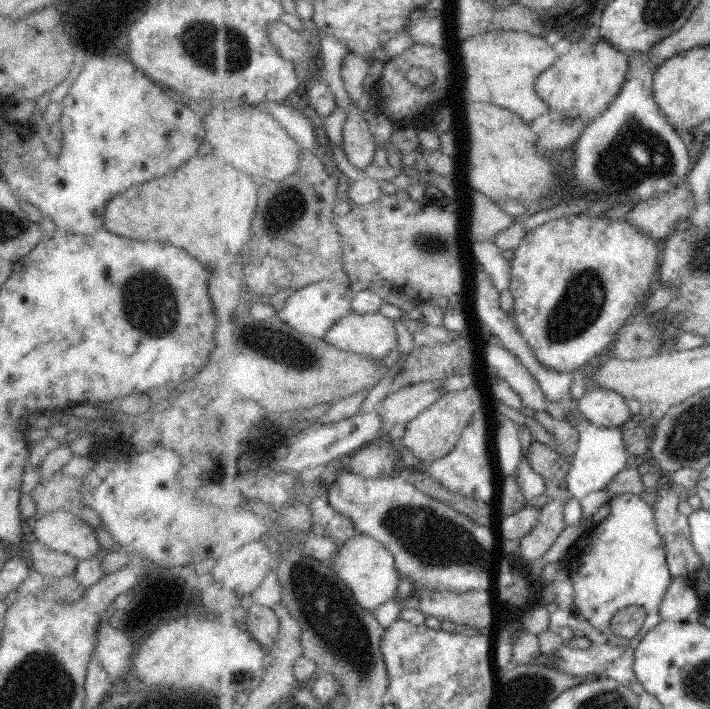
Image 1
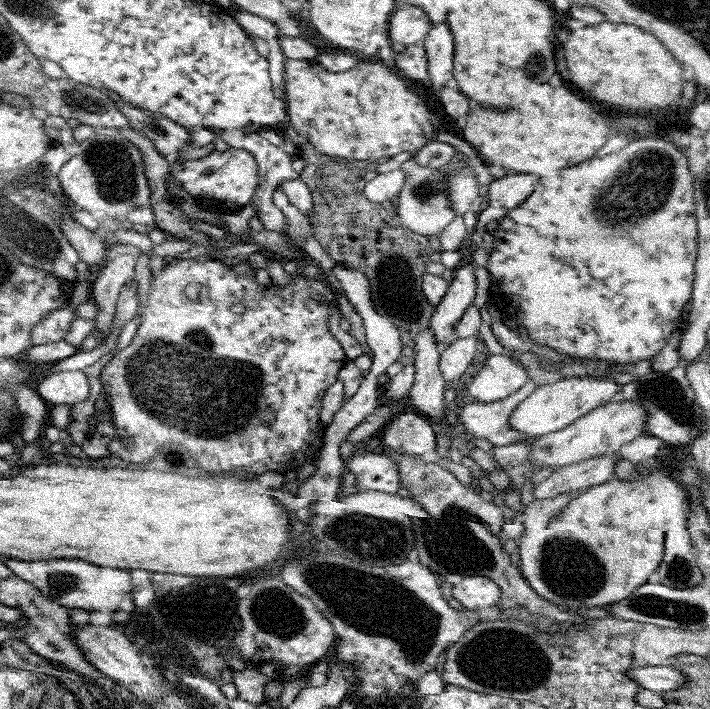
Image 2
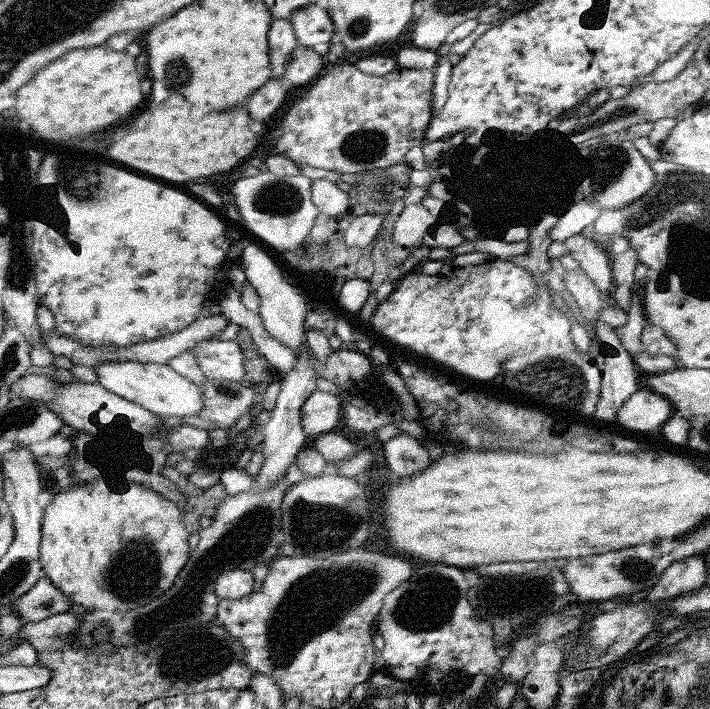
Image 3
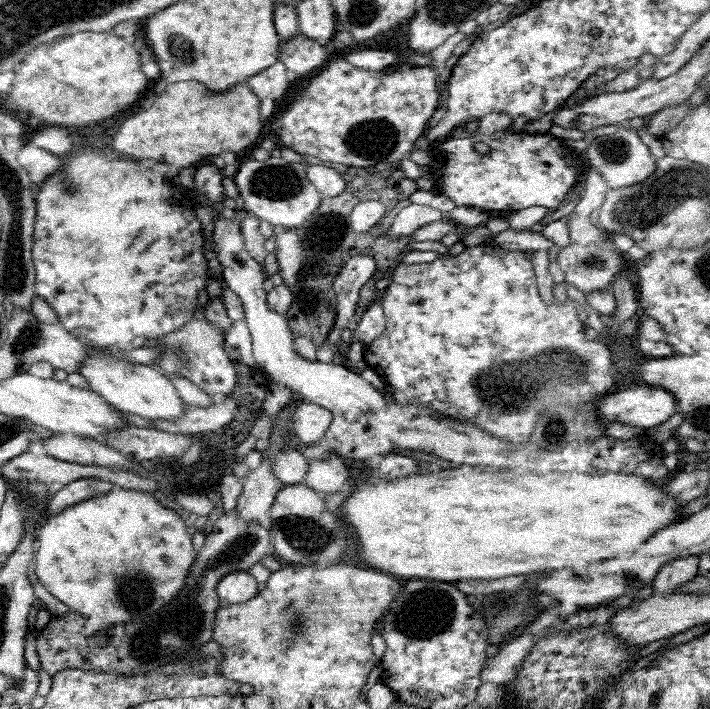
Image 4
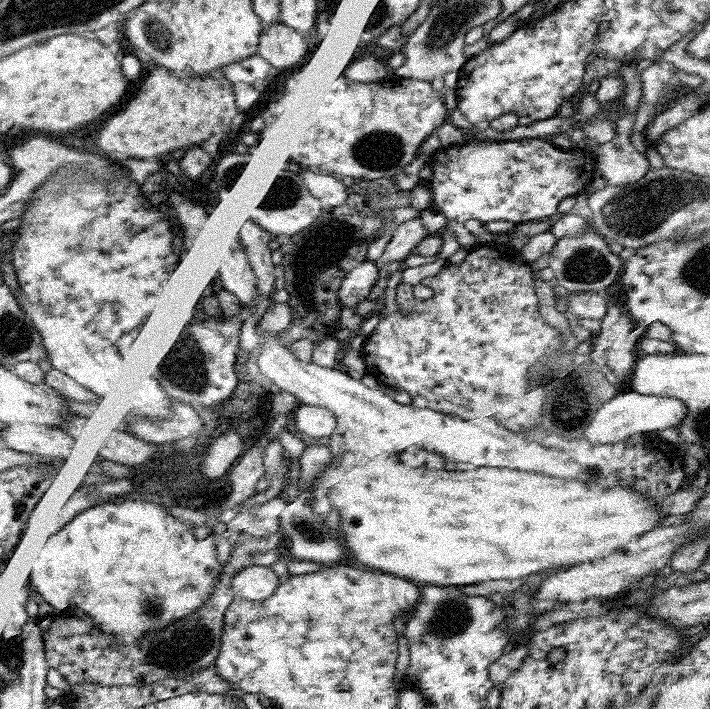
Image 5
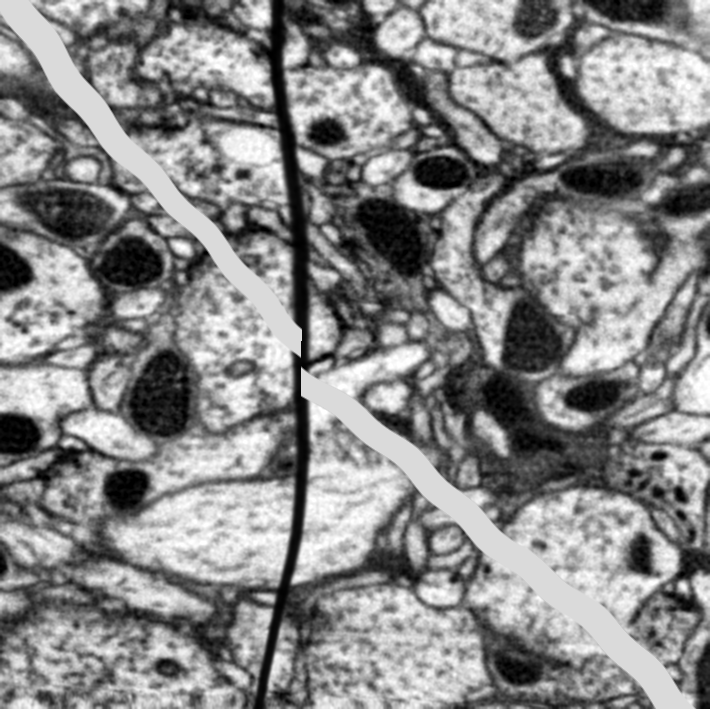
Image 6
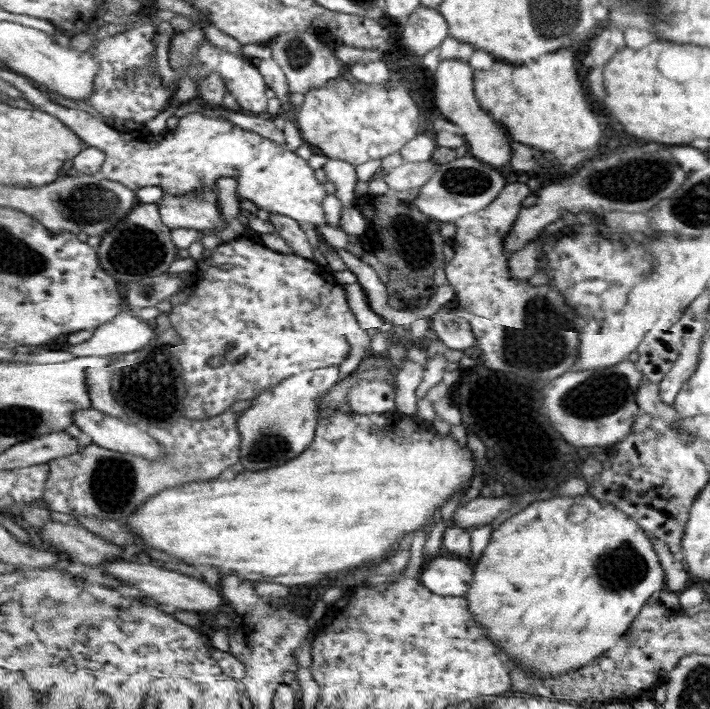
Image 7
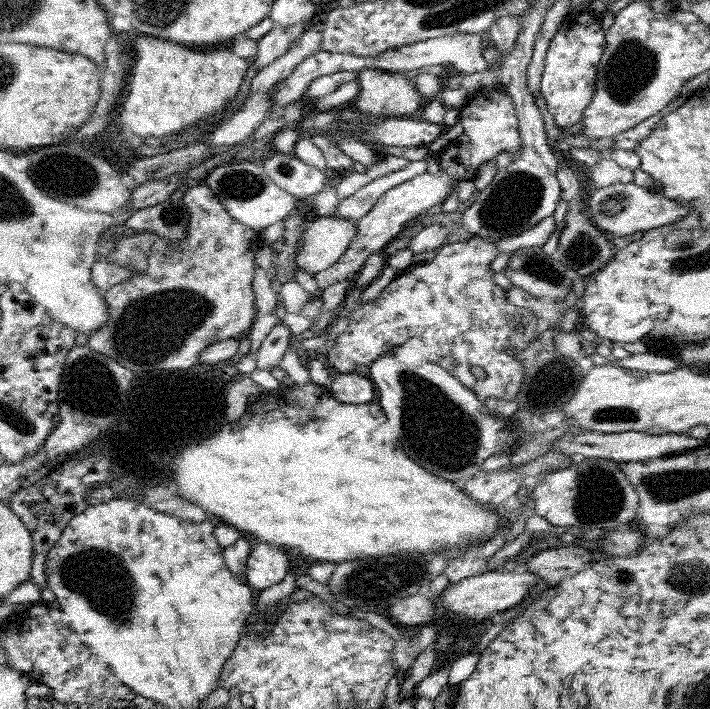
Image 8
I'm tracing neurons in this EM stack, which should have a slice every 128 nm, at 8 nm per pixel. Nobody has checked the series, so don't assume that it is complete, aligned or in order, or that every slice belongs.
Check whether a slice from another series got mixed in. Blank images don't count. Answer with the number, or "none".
1

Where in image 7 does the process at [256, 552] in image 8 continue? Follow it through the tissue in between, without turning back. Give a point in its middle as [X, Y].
[443, 576]

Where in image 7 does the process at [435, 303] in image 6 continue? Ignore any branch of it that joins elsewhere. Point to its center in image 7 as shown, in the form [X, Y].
[455, 333]

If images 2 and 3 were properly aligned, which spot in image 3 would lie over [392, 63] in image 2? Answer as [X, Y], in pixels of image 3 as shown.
[325, 68]

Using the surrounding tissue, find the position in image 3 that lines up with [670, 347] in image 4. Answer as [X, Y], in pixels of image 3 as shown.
[664, 359]

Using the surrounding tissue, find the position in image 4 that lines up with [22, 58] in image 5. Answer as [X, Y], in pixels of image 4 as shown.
[34, 57]

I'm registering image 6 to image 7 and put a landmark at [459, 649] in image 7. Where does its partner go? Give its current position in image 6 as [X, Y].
[445, 657]

